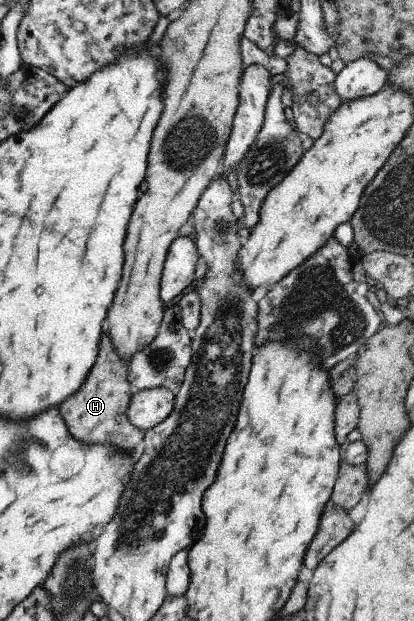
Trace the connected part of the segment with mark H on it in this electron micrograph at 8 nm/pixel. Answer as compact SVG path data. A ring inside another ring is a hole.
M103 331L99 339L95 363L91 366L84 382L73 395L58 405L59 415L73 439L77 439L83 445L105 443L117 447L123 453L138 454L143 433L133 427L126 416L126 409L132 395L126 378L127 364L125 359L117 355L111 339Z

